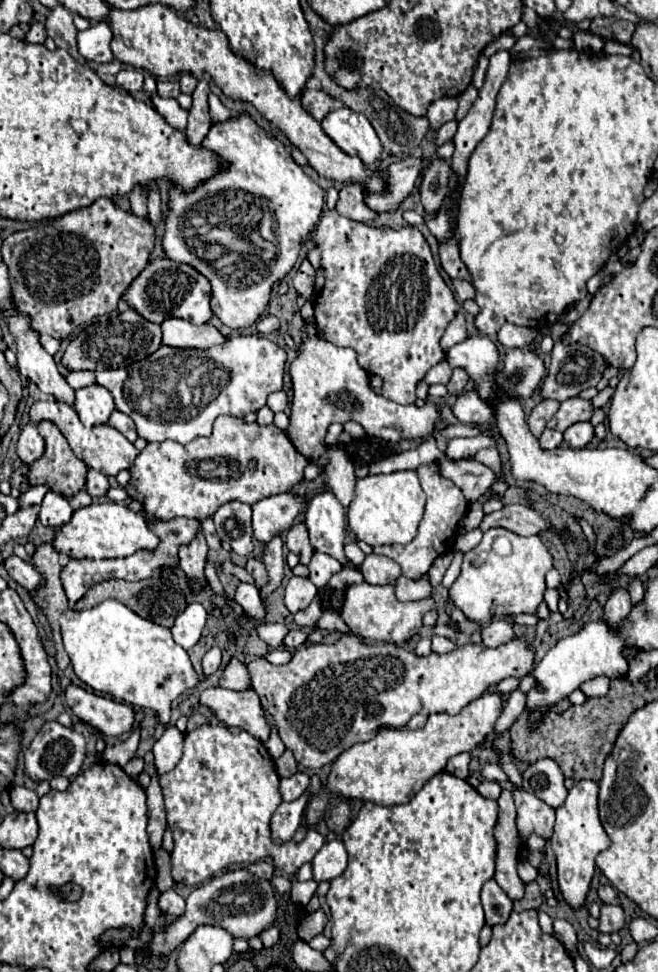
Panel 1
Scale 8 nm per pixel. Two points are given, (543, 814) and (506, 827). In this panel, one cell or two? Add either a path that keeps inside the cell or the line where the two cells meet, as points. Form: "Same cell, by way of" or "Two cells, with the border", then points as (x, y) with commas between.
Two cells, with the border (512, 793), (517, 812), (516, 822), (519, 830), (520, 842), (523, 845)

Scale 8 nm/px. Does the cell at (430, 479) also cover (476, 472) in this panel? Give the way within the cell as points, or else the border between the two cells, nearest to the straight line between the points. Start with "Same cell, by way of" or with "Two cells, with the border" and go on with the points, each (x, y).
Two cells, with the border (435, 463), (439, 475), (442, 475), (445, 479), (450, 479), (463, 492), (469, 504)

